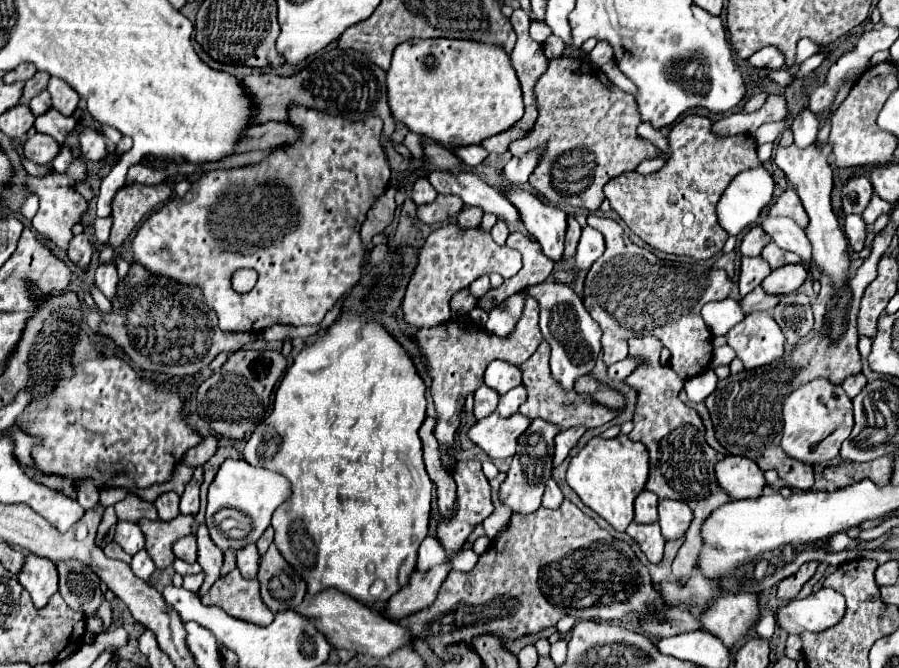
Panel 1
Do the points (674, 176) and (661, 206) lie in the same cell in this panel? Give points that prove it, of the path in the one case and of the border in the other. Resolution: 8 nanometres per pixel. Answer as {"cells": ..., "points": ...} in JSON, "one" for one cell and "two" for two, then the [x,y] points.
{"cells":"one","points":[[661,202]]}

